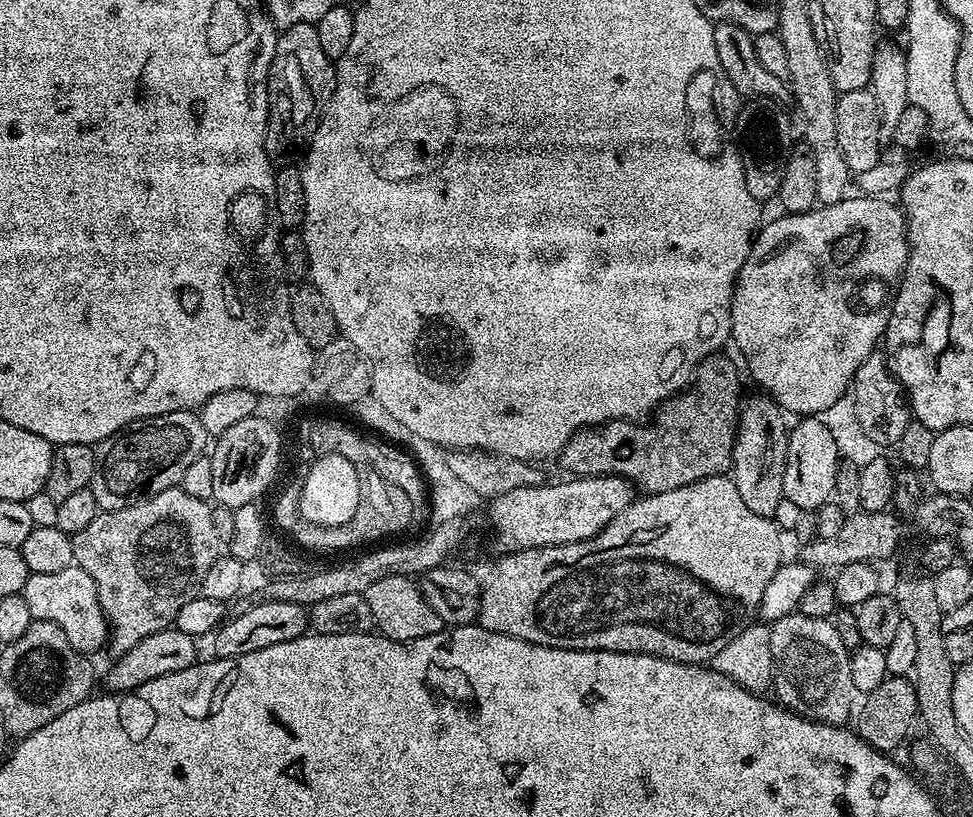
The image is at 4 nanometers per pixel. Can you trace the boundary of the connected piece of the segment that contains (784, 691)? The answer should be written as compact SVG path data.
M793 614L771 621L770 627L775 699L789 712L805 716L808 720L817 720L820 724L847 725L854 712L854 689L848 661L850 649L842 646L842 638L838 638L838 630L831 619Z

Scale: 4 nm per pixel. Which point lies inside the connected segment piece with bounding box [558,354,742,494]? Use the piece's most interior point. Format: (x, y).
(693, 438)

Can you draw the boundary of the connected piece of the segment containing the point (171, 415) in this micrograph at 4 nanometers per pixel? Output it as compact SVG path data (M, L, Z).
M192 410L167 412L127 424L98 445L102 455L96 461L90 485L98 506L113 512L167 488L177 487L182 474L186 474L186 466L190 466L194 458L205 455L209 444L208 431Z

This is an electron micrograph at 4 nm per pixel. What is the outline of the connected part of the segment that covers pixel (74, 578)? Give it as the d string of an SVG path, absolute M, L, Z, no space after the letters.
M73 566L58 570L58 574L31 574L22 594L26 598L26 606L30 606L33 620L54 622L54 626L66 634L66 642L70 642L74 650L93 654L103 644L105 647L109 643L108 619L104 617L104 611L98 602L94 578L90 578L86 570Z

